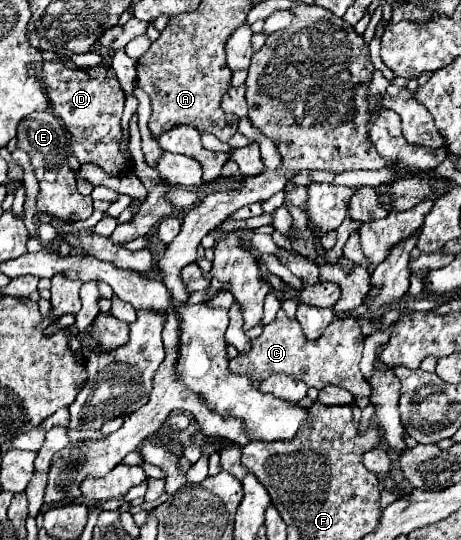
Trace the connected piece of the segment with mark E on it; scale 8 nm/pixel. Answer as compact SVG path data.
M50 110L36 112L36 114L30 114L28 118L24 118L22 122L18 122L16 140L18 140L18 148L26 150L30 154L36 178L40 182L40 194L36 198L38 210L48 212L62 220L70 220L70 222L90 218L94 212L92 198L78 194L74 172L68 168L68 162L66 162L70 148L68 148L68 134L66 134L64 124Z

